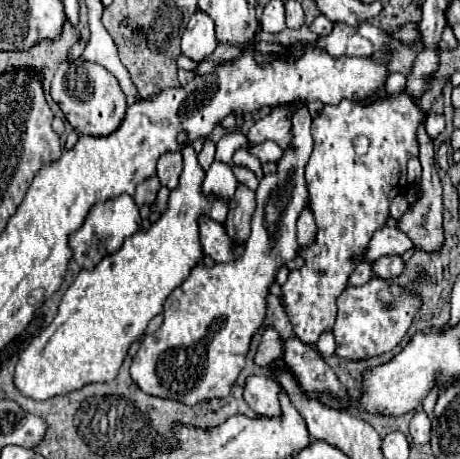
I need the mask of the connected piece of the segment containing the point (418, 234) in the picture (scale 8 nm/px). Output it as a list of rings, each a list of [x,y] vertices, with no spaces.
[[[419,126],[419,160],[423,166],[423,176],[419,182],[415,182],[415,186],[421,188],[419,200],[397,220],[397,228],[403,230],[407,236],[411,236],[411,240],[415,242],[415,248],[421,248],[425,252],[435,252],[441,248],[443,244],[443,230],[441,230],[441,222],[443,222],[443,198],[441,198],[441,182],[435,170],[435,150],[433,150],[433,142],[425,132],[425,126]]]

